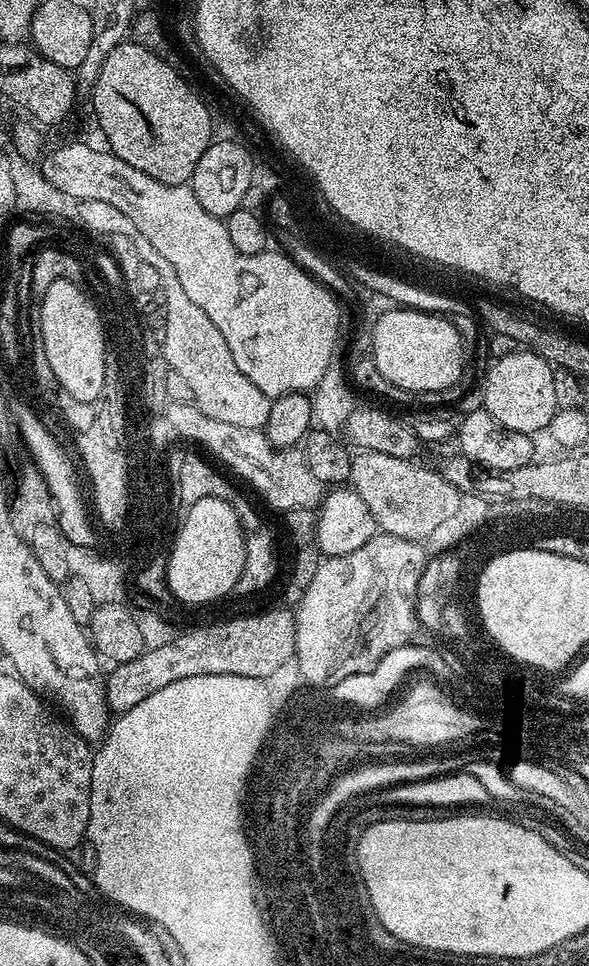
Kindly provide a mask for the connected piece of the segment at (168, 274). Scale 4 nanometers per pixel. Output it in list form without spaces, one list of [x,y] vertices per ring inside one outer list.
[[[133,235],[133,240],[143,263],[154,266],[159,291],[164,291],[164,304],[168,309],[162,313],[162,323],[168,334],[168,359],[175,360],[185,380],[193,385],[191,399],[202,414],[208,414],[210,418],[230,422],[233,426],[263,429],[266,418],[270,418],[272,400],[262,394],[262,390],[242,374],[242,370],[238,370],[234,354],[230,354],[230,346],[226,346],[226,338],[222,338],[218,326],[214,326],[214,322],[210,322],[210,318],[206,318],[206,314],[186,298],[182,282],[178,282],[178,274],[174,274],[174,266],[170,266],[154,246],[150,246],[147,238]]]

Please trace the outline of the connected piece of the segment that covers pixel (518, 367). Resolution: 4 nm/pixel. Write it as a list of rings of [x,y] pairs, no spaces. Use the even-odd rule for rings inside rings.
[[[519,350],[491,361],[484,376],[484,400],[482,407],[506,430],[518,430],[529,434],[542,433],[557,414],[554,394],[553,365],[543,360],[537,352]]]

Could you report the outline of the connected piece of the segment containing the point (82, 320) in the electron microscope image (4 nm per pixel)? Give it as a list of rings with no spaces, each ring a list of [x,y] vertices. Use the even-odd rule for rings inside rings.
[[[63,278],[56,280],[48,290],[40,303],[40,320],[41,320],[41,342],[45,347],[46,362],[54,372],[54,377],[58,382],[73,395],[77,405],[85,406],[95,404],[102,391],[102,346],[98,343],[98,330],[95,325],[95,317],[98,315],[98,304],[95,304],[78,285],[77,281],[72,278]]]

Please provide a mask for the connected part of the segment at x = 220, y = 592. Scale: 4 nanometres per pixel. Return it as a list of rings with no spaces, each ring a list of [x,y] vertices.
[[[202,498],[183,513],[168,557],[168,588],[181,605],[208,604],[235,589],[244,569],[246,529],[228,501]]]

